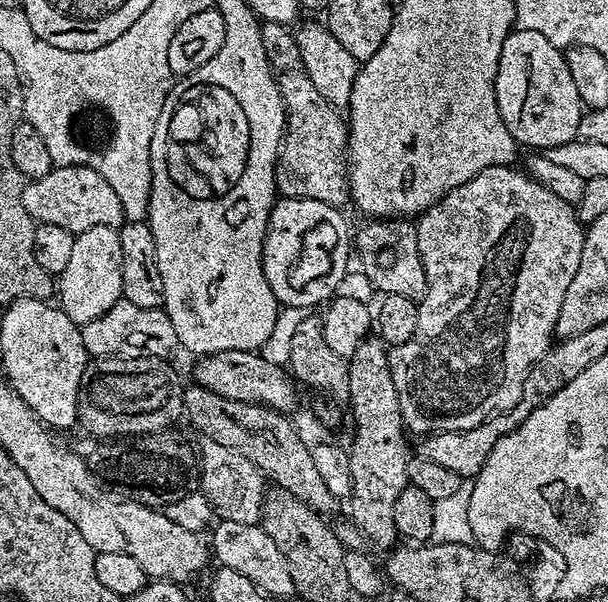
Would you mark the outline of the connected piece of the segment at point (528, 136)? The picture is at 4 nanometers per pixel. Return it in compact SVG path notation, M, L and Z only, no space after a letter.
M518 29L503 41L494 96L515 144L530 147L526 149L553 149L579 138L578 126L584 116L582 99L576 93L565 54L540 33Z

